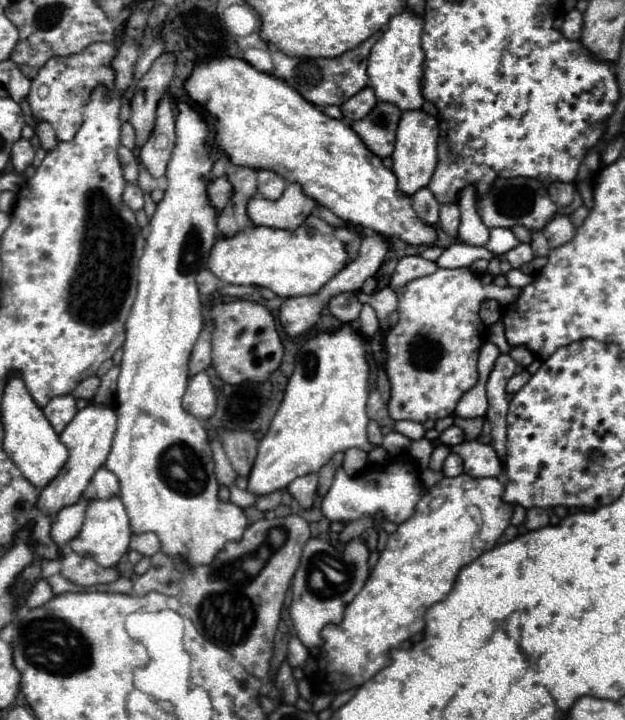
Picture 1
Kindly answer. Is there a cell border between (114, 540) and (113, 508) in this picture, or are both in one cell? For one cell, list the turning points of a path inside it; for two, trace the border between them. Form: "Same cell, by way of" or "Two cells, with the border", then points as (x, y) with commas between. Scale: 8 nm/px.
Same cell, by way of (113, 535), (119, 525), (121, 515)

